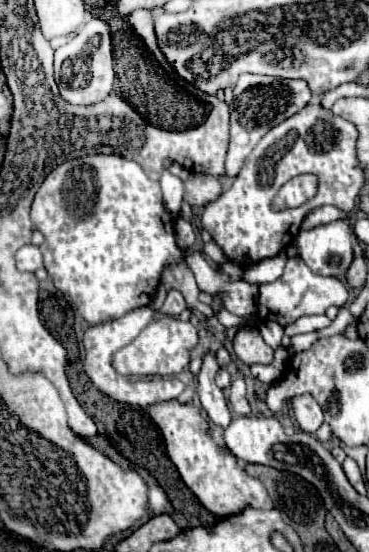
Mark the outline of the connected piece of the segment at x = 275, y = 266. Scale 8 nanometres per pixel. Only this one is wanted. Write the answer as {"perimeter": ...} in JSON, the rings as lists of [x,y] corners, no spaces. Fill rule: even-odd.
{"perimeter":[[[283,252],[271,260],[261,260],[259,264],[253,264],[251,268],[245,270],[243,280],[249,284],[257,284],[257,286],[275,282],[283,274],[285,262],[287,262],[287,256],[283,256]]]}

